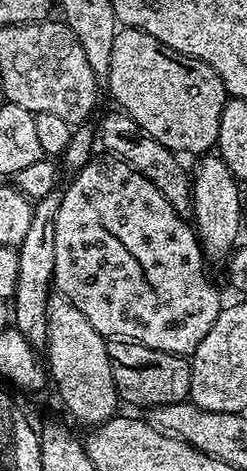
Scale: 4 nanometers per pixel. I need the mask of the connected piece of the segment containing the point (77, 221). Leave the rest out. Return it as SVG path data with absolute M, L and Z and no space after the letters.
M115 156L105 157L105 162L93 160L75 175L76 178L68 186L68 191L63 191L60 197L60 207L56 213L56 224L54 226L54 286L60 290L65 299L72 303L72 306L94 324L94 328L99 334L104 335L105 339L126 338L129 342L141 342L155 350L170 352L171 354L182 354L191 356L195 354L198 344L202 344L205 336L214 328L222 309L220 294L212 287L212 282L208 279L208 274L204 271L206 267L203 250L200 249L199 237L184 238L185 219L166 200L163 192L151 182L142 172L136 170L129 162Z

